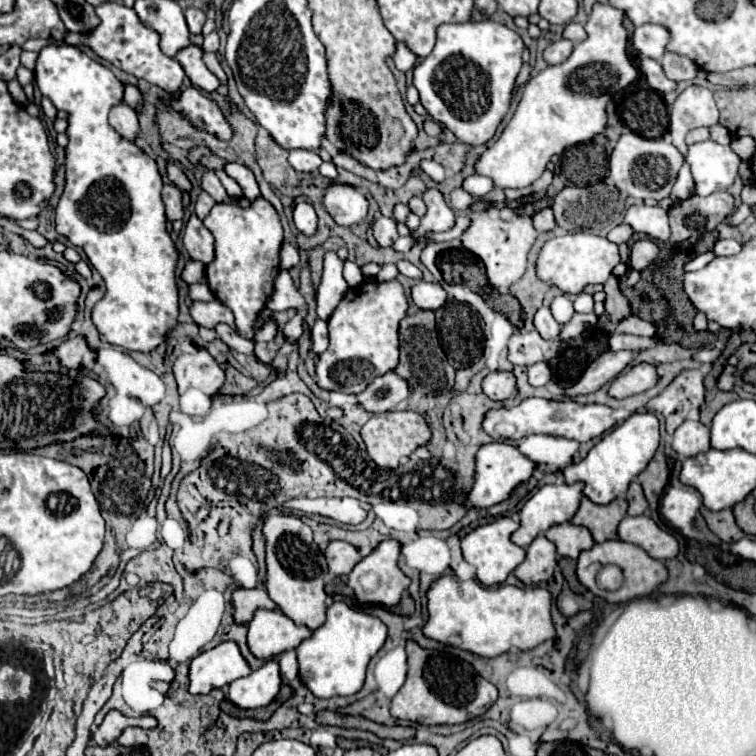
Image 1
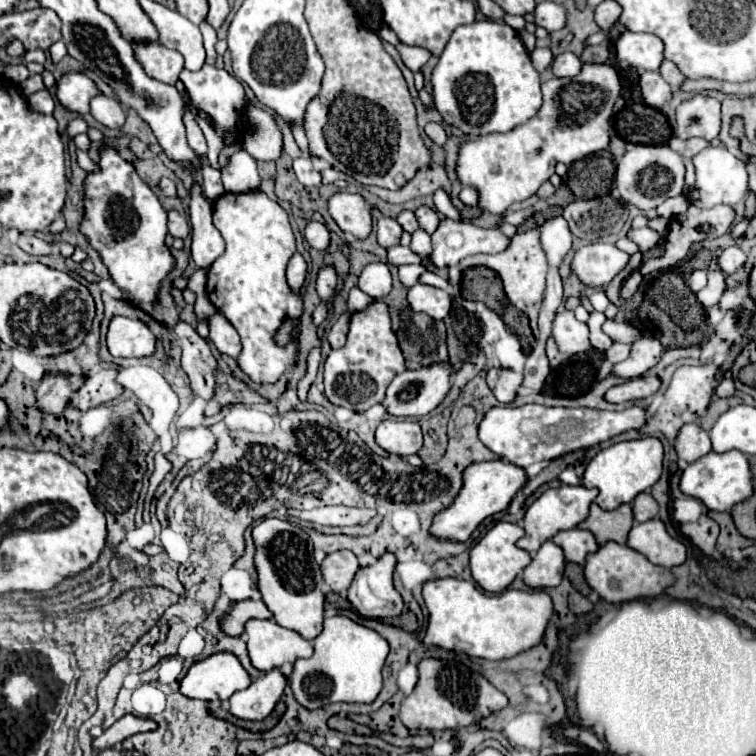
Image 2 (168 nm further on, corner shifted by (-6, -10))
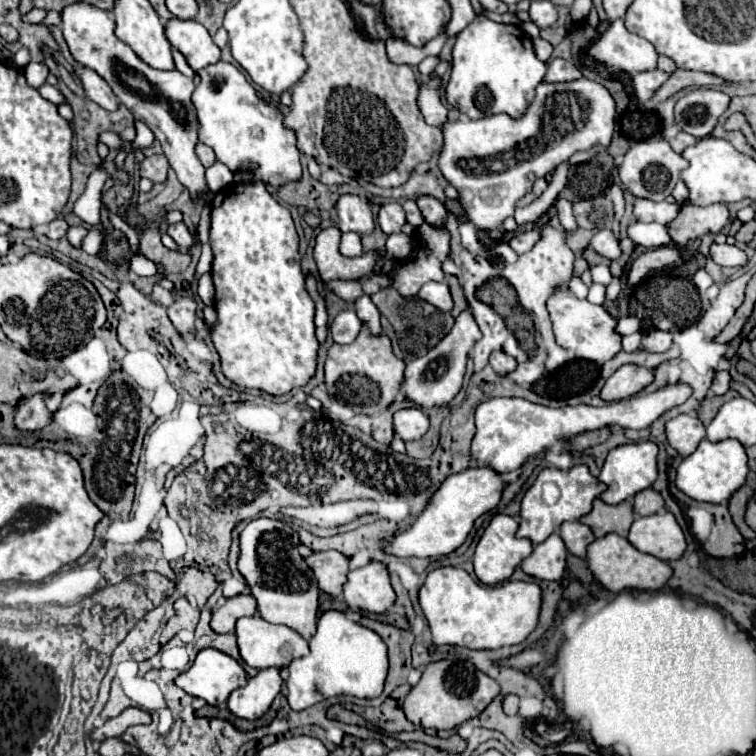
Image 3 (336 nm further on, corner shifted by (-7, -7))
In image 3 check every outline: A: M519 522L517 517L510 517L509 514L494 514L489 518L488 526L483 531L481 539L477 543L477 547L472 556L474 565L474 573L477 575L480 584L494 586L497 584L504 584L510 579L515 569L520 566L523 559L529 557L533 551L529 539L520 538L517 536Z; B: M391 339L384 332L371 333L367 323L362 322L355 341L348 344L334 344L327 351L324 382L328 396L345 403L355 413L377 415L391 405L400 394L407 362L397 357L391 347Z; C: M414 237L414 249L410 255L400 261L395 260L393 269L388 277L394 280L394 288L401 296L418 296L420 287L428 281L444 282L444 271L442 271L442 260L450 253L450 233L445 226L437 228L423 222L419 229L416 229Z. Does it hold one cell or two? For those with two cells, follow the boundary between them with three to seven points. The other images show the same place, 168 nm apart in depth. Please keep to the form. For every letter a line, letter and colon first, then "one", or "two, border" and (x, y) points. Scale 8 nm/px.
A: one
B: one
C: one

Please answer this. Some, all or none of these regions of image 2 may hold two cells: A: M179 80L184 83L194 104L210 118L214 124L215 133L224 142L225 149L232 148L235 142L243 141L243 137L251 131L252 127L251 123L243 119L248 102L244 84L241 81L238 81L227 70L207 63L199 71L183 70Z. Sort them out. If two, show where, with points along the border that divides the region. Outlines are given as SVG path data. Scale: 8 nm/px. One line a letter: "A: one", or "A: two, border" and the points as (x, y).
A: one

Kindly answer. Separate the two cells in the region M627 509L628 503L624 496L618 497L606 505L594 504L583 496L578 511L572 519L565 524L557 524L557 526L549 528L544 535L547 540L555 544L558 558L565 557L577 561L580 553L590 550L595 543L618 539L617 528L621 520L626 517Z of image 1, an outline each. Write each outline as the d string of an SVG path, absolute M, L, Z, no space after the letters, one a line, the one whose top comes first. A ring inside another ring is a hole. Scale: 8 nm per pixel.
M583 496L578 511L569 521L575 526L588 528L595 543L607 542L618 539L617 528L626 517L627 509L628 503L624 496L606 505L594 504Z
M570 521L549 528L544 535L555 544L558 558L565 557L574 561L577 561L581 552L590 550L595 544L588 528L575 526Z

